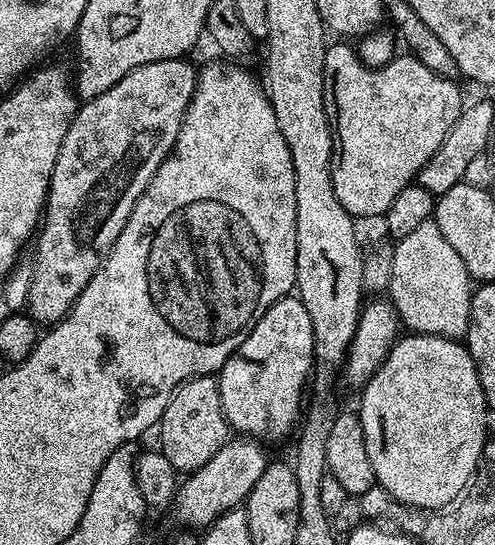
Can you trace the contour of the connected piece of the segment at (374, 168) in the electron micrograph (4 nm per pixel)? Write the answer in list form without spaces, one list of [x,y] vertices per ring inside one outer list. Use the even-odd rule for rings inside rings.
[[[329,44],[325,48],[325,107],[329,113],[329,125],[333,128],[331,184],[335,188],[335,196],[339,196],[339,204],[343,204],[343,208],[347,208],[347,212],[352,214],[354,219],[380,219],[391,208],[391,200],[395,200],[395,196],[399,196],[399,192],[403,192],[403,188],[414,185],[417,174],[423,168],[423,164],[427,164],[427,160],[431,160],[431,156],[435,156],[435,152],[439,152],[439,144],[443,144],[443,140],[447,140],[447,132],[451,132],[451,124],[455,124],[455,120],[463,109],[461,90],[456,86],[458,83],[454,79],[444,78],[435,72],[431,72],[431,68],[427,68],[418,58],[412,56],[401,58],[401,56],[397,56],[385,66],[370,68],[362,64],[357,56],[356,49],[352,45],[341,45],[345,46]]]

